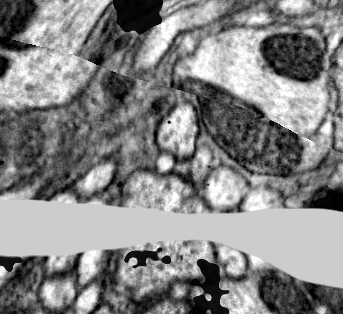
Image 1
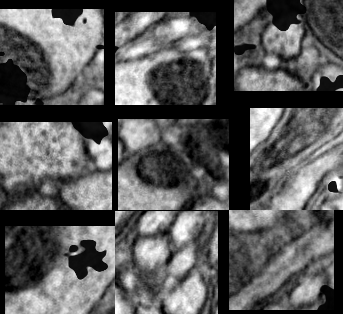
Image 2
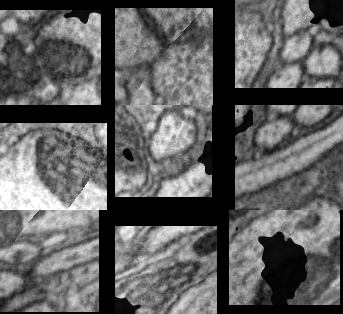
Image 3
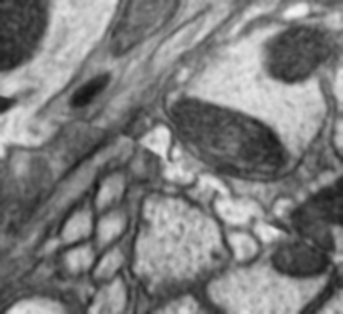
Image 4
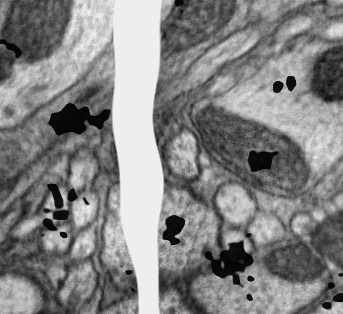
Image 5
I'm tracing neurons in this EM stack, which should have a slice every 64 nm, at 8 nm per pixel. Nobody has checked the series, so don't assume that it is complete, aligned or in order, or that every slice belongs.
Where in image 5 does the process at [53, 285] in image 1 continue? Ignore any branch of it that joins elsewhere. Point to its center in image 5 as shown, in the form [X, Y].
[55, 240]

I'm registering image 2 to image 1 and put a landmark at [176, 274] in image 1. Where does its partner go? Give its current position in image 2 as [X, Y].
[46, 169]

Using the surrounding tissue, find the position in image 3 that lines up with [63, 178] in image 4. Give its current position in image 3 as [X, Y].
[309, 164]

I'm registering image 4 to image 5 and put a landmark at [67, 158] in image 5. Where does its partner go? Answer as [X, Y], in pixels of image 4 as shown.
[95, 172]

